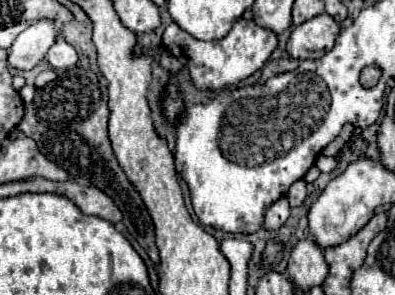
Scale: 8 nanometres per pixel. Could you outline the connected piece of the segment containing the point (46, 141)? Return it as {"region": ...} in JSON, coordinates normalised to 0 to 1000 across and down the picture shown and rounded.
{"region":[[[180,227],[149,247],[149,261],[114,295],[89,308],[84,349],[63,356],[63,397],[48,417],[48,437],[78,464],[99,512],[134,553],[154,559],[180,586],[195,620],[246,627],[256,647],[276,654],[311,715],[311,756],[332,797],[367,837],[372,864],[392,898],[403,898],[403,851],[392,831],[392,769],[387,749],[322,593],[296,553],[296,532],[281,505],[271,458],[271,329],[251,302],[251,261],[235,241]]]}

